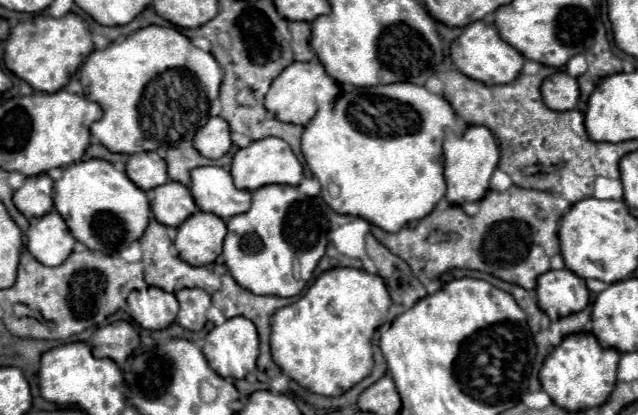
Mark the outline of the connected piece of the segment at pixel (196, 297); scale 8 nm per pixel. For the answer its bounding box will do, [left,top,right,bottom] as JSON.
[174,289,212,331]

